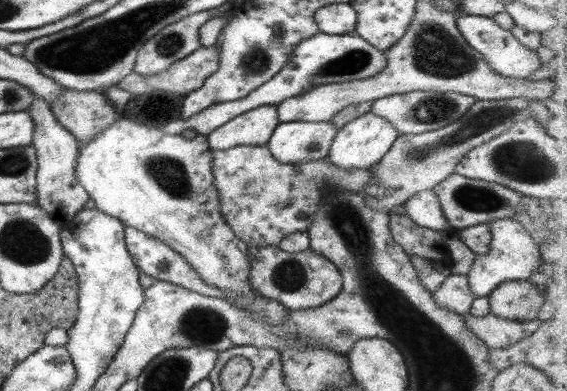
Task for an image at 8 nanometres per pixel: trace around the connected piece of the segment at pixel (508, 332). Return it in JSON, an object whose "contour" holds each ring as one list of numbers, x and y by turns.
{"contour":[[466,312,462,318,464,318,464,324,468,326,468,330,471,330,488,349,506,348,532,334,540,324,538,318,516,322,496,317,490,313,482,317,474,317]]}

